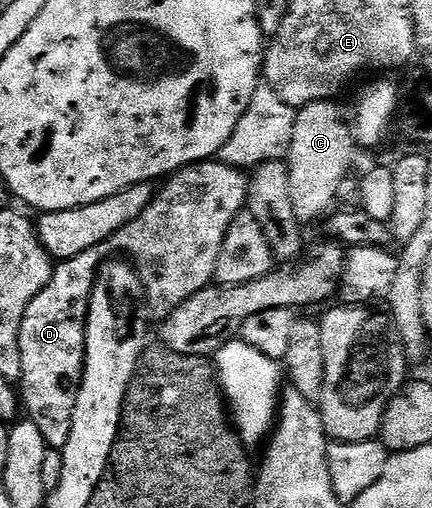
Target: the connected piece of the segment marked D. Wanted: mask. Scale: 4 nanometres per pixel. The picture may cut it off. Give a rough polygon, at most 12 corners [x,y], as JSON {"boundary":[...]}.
{"boundary":[[250,177],[165,178],[114,237],[55,264],[20,323],[20,405],[61,449],[98,266],[119,249],[155,318],[214,281]]}

